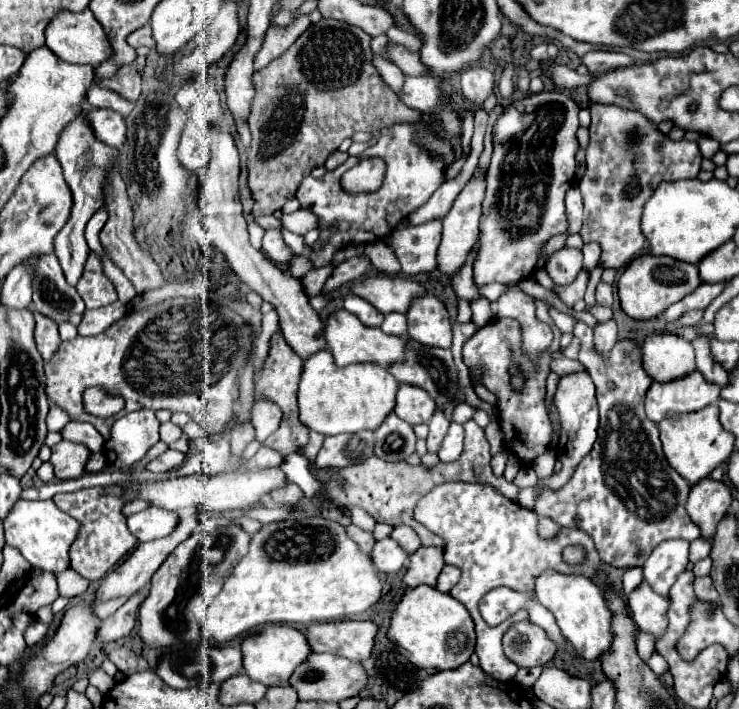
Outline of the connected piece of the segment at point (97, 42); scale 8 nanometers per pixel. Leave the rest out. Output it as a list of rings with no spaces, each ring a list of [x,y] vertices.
[[[84,9],[82,13],[58,11],[46,25],[44,35],[46,35],[46,47],[68,63],[90,63],[92,67],[96,67],[100,65],[100,61],[104,61],[104,57],[108,57],[106,33],[102,25],[92,17],[90,9]]]

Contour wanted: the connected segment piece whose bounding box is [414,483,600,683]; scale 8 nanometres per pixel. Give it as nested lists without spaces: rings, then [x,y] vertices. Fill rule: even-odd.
[[[448,483],[432,489],[432,493],[424,495],[414,509],[416,521],[420,521],[426,529],[440,535],[446,541],[444,561],[462,569],[462,577],[458,585],[452,587],[450,595],[460,599],[464,607],[470,611],[476,623],[476,655],[480,657],[480,667],[497,681],[503,683],[514,679],[519,667],[506,658],[502,651],[502,635],[512,623],[526,621],[526,613],[517,611],[510,621],[500,623],[498,627],[490,627],[478,611],[478,601],[494,587],[506,585],[516,591],[534,591],[534,581],[544,569],[556,569],[560,573],[576,573],[592,577],[598,571],[600,557],[588,533],[580,529],[562,527],[556,537],[542,539],[538,535],[538,515],[526,511],[522,505],[506,499],[500,491],[490,485],[480,483]],[[568,545],[580,545],[586,551],[584,563],[568,565],[562,559],[562,549]]]

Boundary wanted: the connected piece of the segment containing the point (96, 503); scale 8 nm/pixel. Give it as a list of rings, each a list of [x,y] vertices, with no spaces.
[[[132,481],[80,489],[74,493],[58,493],[52,497],[58,509],[80,521],[78,537],[70,547],[70,569],[80,573],[88,581],[102,579],[106,571],[110,571],[124,555],[132,553],[132,549],[138,545],[138,539],[130,533],[126,525],[126,515],[122,513],[122,507],[126,505],[126,491],[130,489],[128,485],[132,485]]]

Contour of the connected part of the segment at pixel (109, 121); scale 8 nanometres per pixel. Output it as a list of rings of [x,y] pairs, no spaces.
[[[88,109],[86,121],[90,123],[94,135],[98,141],[120,149],[124,145],[124,133],[126,133],[126,121],[120,113],[112,109]]]

